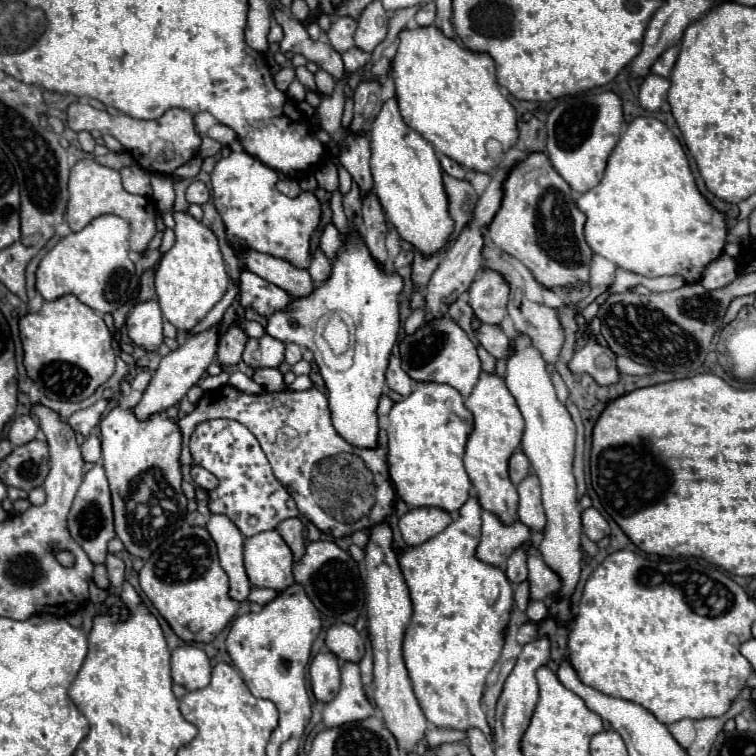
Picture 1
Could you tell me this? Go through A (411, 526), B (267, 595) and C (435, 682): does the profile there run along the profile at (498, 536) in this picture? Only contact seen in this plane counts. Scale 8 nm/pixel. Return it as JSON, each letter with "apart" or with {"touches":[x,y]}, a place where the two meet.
{"A":"apart","B":"apart","C":{"touches":[478,544]}}

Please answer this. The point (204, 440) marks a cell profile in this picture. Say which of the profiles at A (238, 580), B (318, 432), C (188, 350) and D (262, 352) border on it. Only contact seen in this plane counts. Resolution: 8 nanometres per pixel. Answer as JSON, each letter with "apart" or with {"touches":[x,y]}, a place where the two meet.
{"A":{"touches":[231,522]},"B":{"touches":[259,446]},"C":"apart","D":"apart"}

